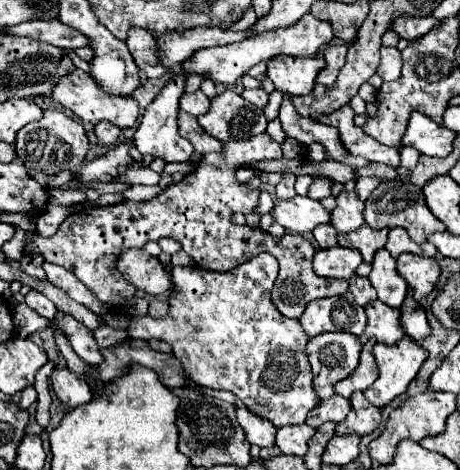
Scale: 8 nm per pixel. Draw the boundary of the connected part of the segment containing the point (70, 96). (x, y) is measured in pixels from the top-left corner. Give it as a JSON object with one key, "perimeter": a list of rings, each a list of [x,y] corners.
{"perimeter":[[[75,69],[65,79],[59,79],[57,87],[51,93],[51,99],[57,101],[59,105],[71,109],[81,121],[93,123],[93,125],[99,121],[109,121],[109,123],[117,125],[119,129],[127,129],[127,127],[135,125],[137,115],[139,115],[139,105],[131,95],[125,95],[125,97],[123,95],[107,95],[101,89],[101,85],[93,77],[85,75],[81,69]]]}

